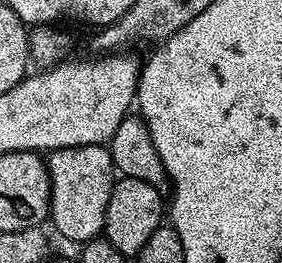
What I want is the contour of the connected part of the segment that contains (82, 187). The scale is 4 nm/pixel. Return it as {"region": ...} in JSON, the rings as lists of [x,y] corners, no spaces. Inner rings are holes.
{"region":[[[78,146],[50,151],[46,159],[51,178],[50,221],[55,221],[59,234],[71,242],[82,244],[104,233],[105,212],[109,196],[117,181],[117,171],[107,146]]]}

